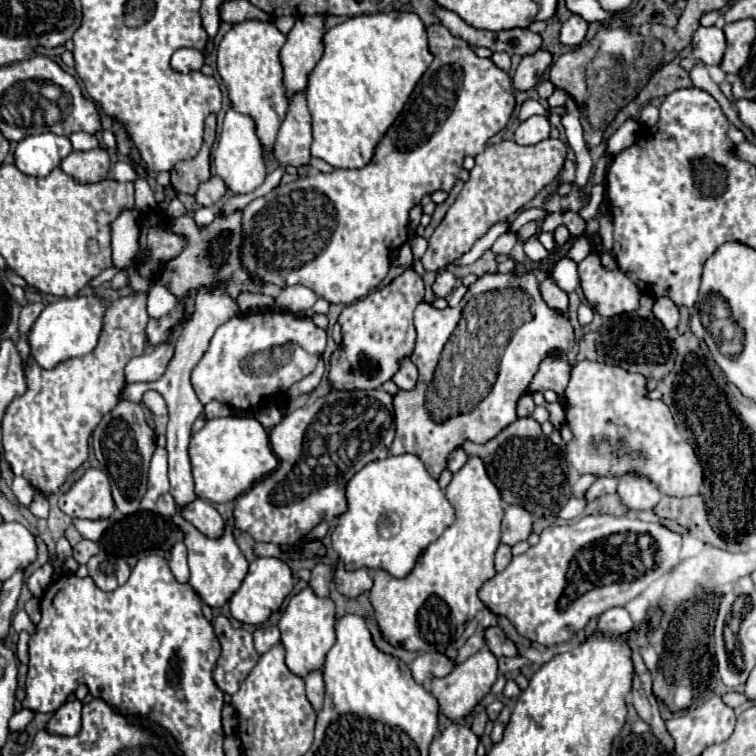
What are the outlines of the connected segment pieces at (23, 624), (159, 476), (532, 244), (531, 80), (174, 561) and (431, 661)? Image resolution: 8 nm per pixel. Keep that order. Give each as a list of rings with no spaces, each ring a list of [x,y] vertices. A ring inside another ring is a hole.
[[[17,610],[15,612],[15,616],[11,618],[11,626],[17,630],[17,632],[21,632],[21,630],[27,630],[29,634],[33,632],[33,624],[31,624],[31,620],[29,620],[29,616],[25,614],[25,610]]]
[[[157,446],[153,460],[151,460],[151,468],[149,468],[149,486],[147,486],[147,494],[141,500],[141,508],[143,510],[153,510],[155,502],[161,494],[165,494],[169,490],[169,478],[167,478],[167,450]]]
[[[531,236],[531,238],[523,244],[523,248],[525,248],[525,254],[527,254],[531,260],[535,260],[535,262],[545,260],[545,258],[549,256],[549,250],[547,250],[535,236]]]
[[[539,50],[533,52],[531,56],[523,56],[523,60],[519,62],[515,74],[513,74],[513,86],[517,90],[529,90],[537,86],[537,80],[541,78],[541,74],[549,68],[551,64],[551,54],[547,50]]]
[[[177,542],[169,552],[169,568],[173,576],[179,580],[179,584],[187,584],[189,580],[189,566],[187,566],[187,546],[183,542]]]
[[[427,652],[427,654],[419,654],[415,658],[415,662],[411,664],[411,672],[413,678],[423,684],[429,678],[441,678],[447,676],[451,670],[455,668],[455,662],[449,660],[443,652]]]

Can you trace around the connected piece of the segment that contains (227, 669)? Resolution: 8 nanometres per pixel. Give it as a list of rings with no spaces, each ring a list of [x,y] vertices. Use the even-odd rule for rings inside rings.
[[[217,616],[213,628],[221,644],[221,656],[213,670],[213,678],[223,692],[235,694],[257,664],[259,654],[253,648],[253,636],[243,628],[235,630],[225,616]]]

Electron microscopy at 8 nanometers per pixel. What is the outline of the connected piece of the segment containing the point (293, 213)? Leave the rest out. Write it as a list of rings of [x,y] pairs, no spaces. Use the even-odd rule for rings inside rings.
[[[443,24],[427,28],[429,50],[435,60],[417,82],[403,112],[379,142],[373,160],[359,169],[334,169],[329,174],[317,172],[297,178],[291,184],[277,186],[269,194],[253,200],[243,210],[245,244],[241,260],[249,274],[259,276],[275,286],[305,286],[331,304],[351,304],[367,296],[387,276],[391,264],[389,256],[409,238],[407,222],[409,210],[433,190],[449,192],[459,180],[465,156],[477,156],[485,150],[487,140],[505,128],[513,108],[515,96],[511,92],[511,78],[489,58],[479,58],[471,46],[447,32]]]

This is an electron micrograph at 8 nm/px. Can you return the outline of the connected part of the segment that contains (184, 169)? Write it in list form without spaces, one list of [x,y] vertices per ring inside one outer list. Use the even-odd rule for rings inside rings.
[[[211,114],[205,120],[205,136],[203,136],[203,146],[201,146],[199,154],[191,160],[177,164],[171,170],[171,186],[177,192],[195,194],[199,184],[203,184],[211,178],[211,174],[209,174],[209,154],[211,154],[213,142],[215,142],[215,114]]]

